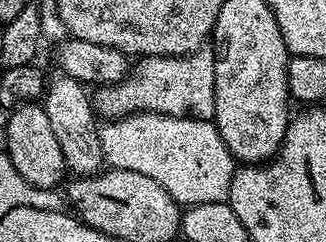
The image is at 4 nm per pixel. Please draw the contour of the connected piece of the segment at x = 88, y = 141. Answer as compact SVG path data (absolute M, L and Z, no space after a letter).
M61 72L55 73L55 75L51 82L49 79L45 83L44 97L41 99L40 105L44 108L48 121L52 123L52 133L56 135L56 141L60 143L60 152L66 161L67 171L74 176L89 176L99 173L103 169L104 163L102 160L102 149L98 140L98 130L96 125L94 126L96 115L91 106L91 95L88 93L87 87L72 76Z

